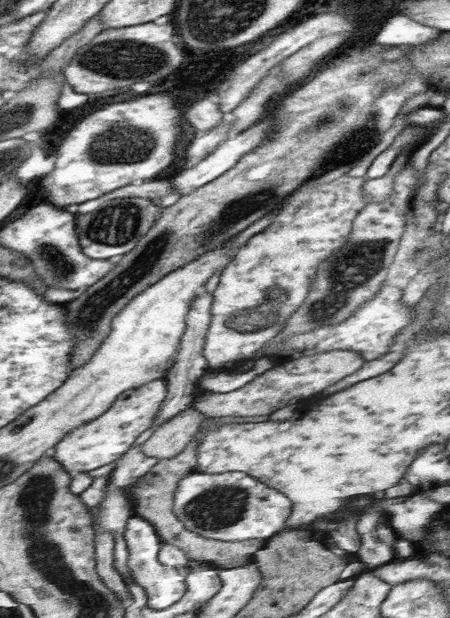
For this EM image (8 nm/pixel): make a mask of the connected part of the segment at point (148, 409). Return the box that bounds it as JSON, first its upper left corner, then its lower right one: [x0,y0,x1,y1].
[54,379,169,474]

